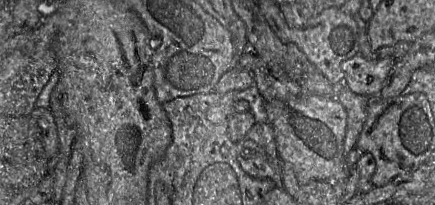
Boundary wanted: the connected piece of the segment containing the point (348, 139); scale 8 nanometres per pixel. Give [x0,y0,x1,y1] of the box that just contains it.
[334,84,370,156]

